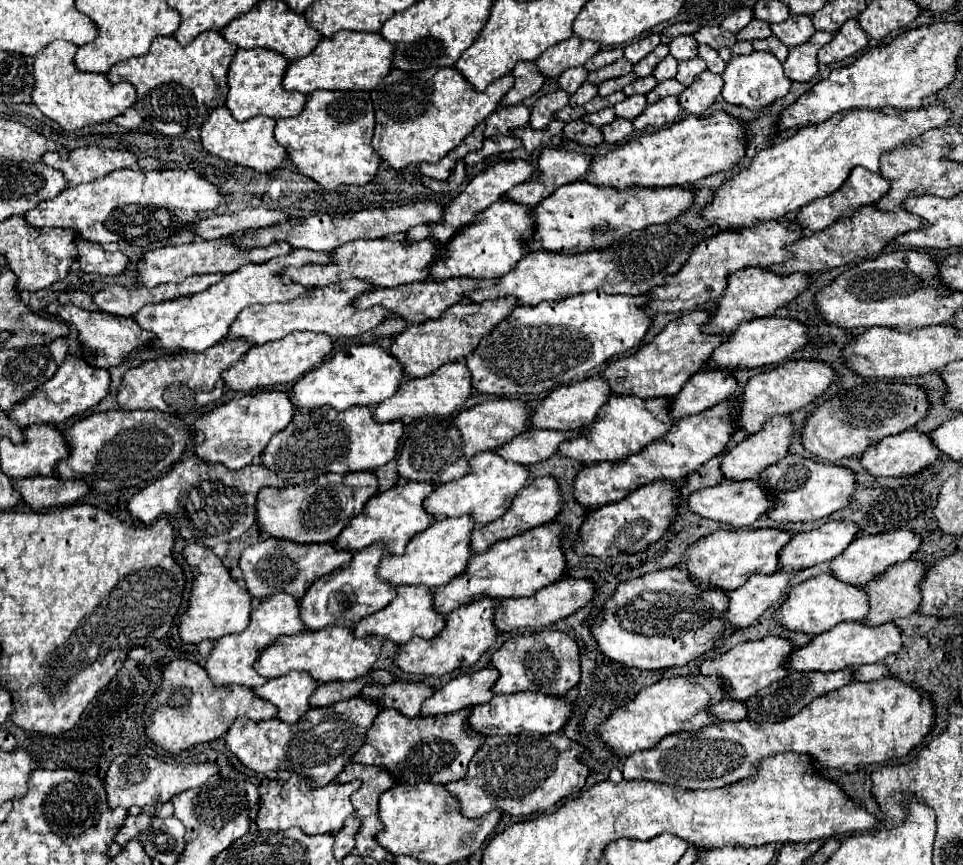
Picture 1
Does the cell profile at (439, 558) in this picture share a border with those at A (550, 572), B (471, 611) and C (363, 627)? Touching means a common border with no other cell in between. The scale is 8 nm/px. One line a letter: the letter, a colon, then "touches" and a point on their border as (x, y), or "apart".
A: touches (456, 575)
B: apart
C: touches (415, 585)

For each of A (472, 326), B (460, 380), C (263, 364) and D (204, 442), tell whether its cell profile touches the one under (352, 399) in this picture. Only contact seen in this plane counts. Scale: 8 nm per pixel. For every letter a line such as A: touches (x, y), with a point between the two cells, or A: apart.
A: touches (397, 361)
B: touches (391, 396)
C: touches (312, 369)
D: touches (291, 403)

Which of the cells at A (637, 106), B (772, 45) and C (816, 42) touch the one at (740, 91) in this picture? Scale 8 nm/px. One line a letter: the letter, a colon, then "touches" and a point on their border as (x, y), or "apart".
A: apart
B: touches (771, 53)
C: touches (785, 74)

